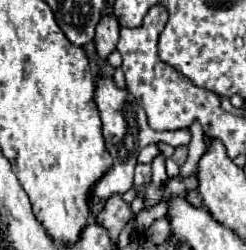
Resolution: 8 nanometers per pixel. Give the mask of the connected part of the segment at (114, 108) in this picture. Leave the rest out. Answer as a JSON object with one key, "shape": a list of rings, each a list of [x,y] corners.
{"shape":[[[102,74],[98,76],[96,90],[94,90],[94,102],[100,110],[102,134],[104,134],[106,148],[112,154],[112,160],[114,160],[114,168],[102,180],[98,180],[98,184],[94,186],[94,196],[92,196],[94,204],[100,202],[100,200],[110,198],[112,194],[124,194],[126,190],[132,188],[136,156],[144,146],[166,142],[166,144],[178,148],[178,146],[188,146],[190,144],[190,130],[174,130],[174,132],[156,132],[156,130],[152,130],[146,122],[146,114],[142,112],[142,106],[134,100],[134,96],[128,90],[118,88],[112,78],[106,78]]]}

